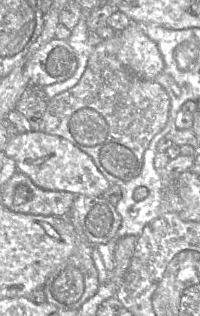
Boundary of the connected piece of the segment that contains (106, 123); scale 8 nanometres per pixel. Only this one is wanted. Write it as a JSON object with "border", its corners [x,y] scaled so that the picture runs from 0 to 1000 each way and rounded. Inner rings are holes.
{"border":[[[585,104],[470,152],[395,259],[250,313],[195,411],[300,430],[400,468],[460,500],[550,579],[635,576],[705,544],[720,484],[765,434],[825,402],[850,348],[850,310],[810,269],[690,244],[590,190],[600,149],[605,127]]]}

